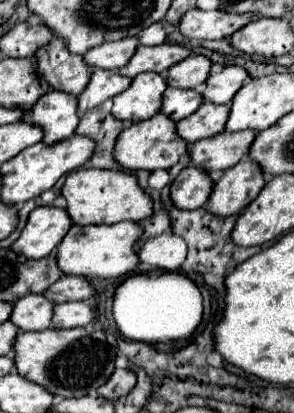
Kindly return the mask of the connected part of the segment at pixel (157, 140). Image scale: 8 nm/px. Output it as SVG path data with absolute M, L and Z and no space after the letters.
M162 112L144 122L130 124L130 128L120 132L114 148L114 158L126 170L148 170L148 172L160 168L172 168L184 154L186 154L186 142L176 134L176 122L166 118L166 114Z

